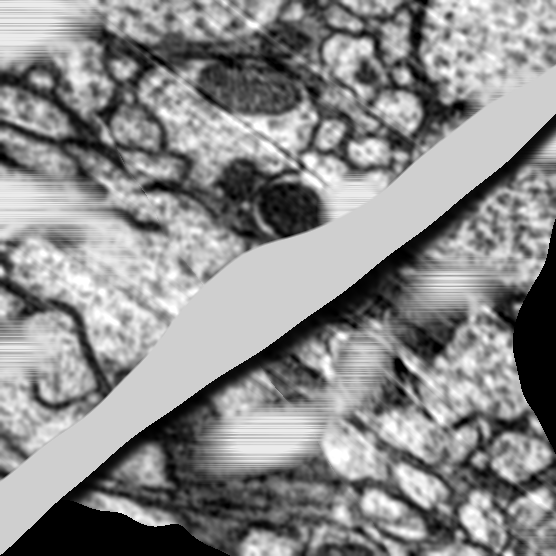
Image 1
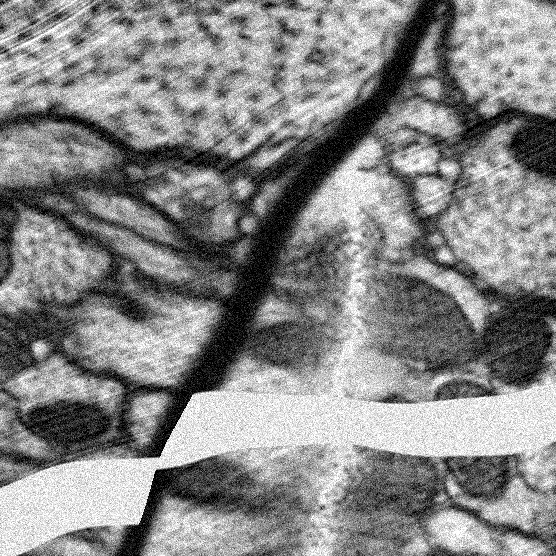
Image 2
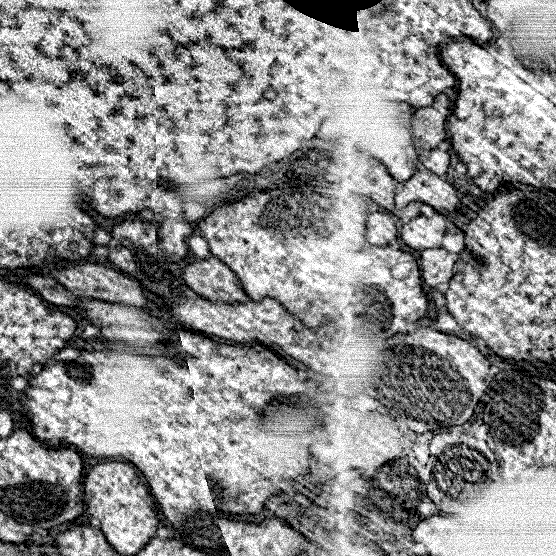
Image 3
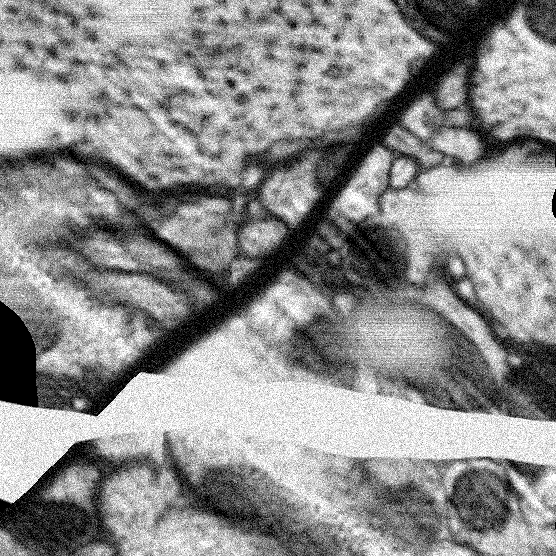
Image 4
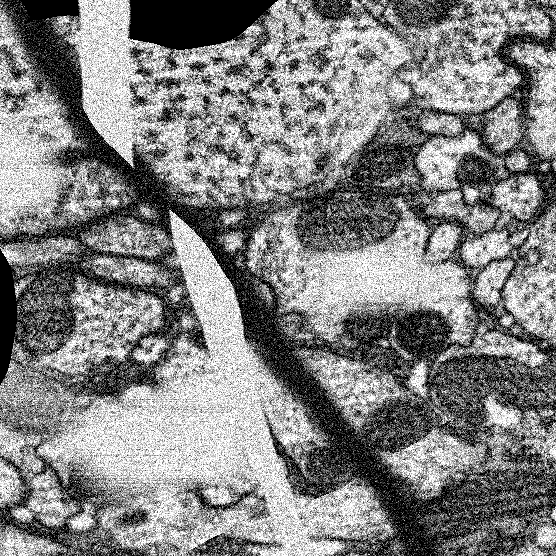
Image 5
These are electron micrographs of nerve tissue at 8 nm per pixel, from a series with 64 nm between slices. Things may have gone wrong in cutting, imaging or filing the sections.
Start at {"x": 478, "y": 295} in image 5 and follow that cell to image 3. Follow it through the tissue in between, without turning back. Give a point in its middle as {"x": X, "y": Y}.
{"x": 437, "y": 265}

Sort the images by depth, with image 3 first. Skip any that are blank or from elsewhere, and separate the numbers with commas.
3, 2, 4, 1, 5

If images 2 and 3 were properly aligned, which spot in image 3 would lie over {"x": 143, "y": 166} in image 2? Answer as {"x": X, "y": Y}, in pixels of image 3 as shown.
{"x": 106, "y": 230}

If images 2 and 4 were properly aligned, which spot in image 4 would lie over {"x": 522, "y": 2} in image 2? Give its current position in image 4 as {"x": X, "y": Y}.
{"x": 539, "y": 47}

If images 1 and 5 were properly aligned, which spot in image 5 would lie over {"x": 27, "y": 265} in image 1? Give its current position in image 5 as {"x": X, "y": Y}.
{"x": 170, "y": 379}

